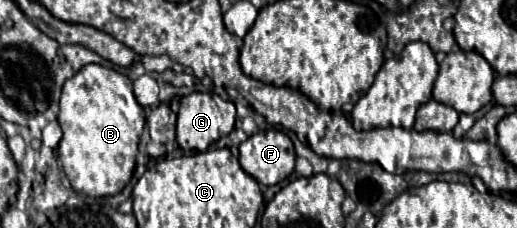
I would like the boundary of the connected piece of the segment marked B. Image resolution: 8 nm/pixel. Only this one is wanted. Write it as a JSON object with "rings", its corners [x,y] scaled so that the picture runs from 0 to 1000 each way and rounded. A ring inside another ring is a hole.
{"rings":[[[170,281],[155,316],[147,316],[147,333],[139,333],[120,386],[112,535],[124,579],[124,596],[112,632],[112,702],[120,719],[120,746],[132,772],[139,825],[174,868],[221,860],[251,798],[255,754],[259,754],[263,667],[269,649],[267,623],[269,632],[279,623],[280,675],[288,702],[304,697],[290,689],[282,662],[286,623],[292,614],[290,579],[282,535],[279,548],[279,482],[255,412],[255,360],[248,333],[228,325],[217,298],[201,298],[193,281]]]}

